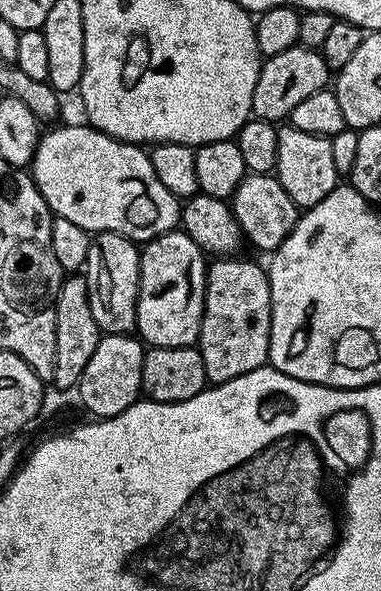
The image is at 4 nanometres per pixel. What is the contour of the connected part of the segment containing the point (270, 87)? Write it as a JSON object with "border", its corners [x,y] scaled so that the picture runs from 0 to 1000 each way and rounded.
{"border":[[[785,76],[766,83],[745,83],[745,90],[706,95],[690,105],[682,130],[672,137],[672,151],[661,157],[664,200],[701,201],[714,210],[759,203],[766,184],[777,184],[787,171],[819,164],[819,157],[858,152],[869,134],[871,122],[850,103],[843,85],[822,80]]]}

